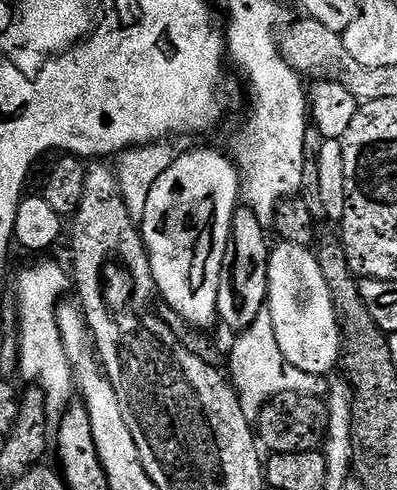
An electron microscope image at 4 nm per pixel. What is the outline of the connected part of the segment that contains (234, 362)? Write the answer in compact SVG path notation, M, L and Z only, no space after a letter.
M262 310L255 318L255 322L251 322L251 326L247 326L244 332L236 337L237 340L233 344L233 349L227 352L227 364L229 360L229 372L227 368L227 376L231 381L233 389L237 392L237 397L241 399L241 405L246 416L253 418L261 411L269 400L273 400L279 394L284 392L298 392L304 396L317 396L323 380L320 376L312 376L306 372L301 372L297 368L290 368L283 358L283 350L279 350L279 342L275 342L275 328L271 326L271 318L268 311Z

